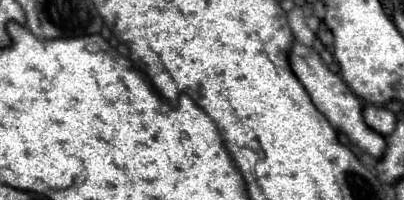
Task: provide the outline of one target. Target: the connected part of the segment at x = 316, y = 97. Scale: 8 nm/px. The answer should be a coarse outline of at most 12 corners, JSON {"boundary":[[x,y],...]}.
{"boundary":[[294,40],[288,64],[314,106],[360,150],[380,158],[362,102],[314,48]]}

